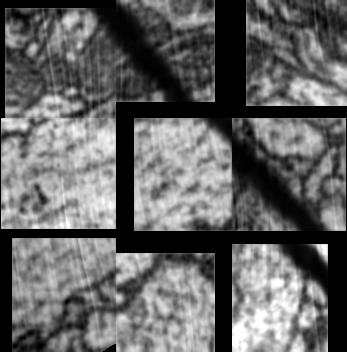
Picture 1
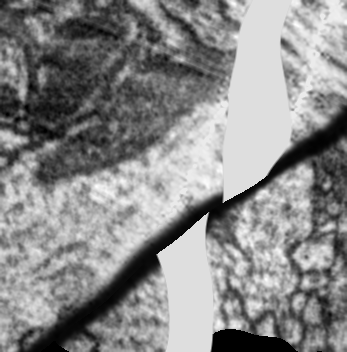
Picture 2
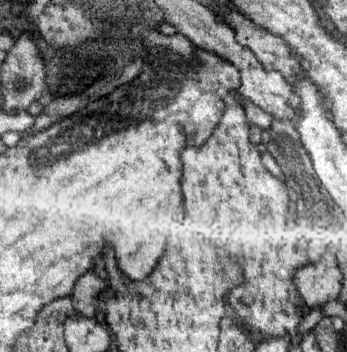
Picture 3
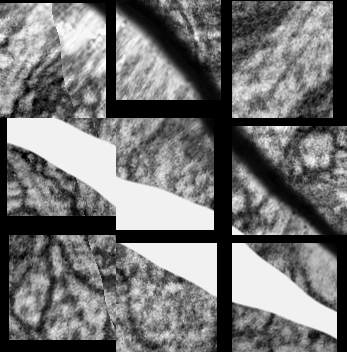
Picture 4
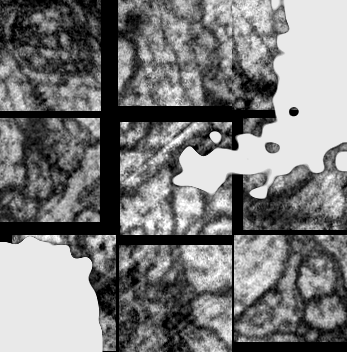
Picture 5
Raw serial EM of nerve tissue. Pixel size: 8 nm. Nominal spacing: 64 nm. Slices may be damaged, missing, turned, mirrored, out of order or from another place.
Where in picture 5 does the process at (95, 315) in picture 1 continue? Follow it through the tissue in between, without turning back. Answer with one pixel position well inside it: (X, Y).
(326, 315)

